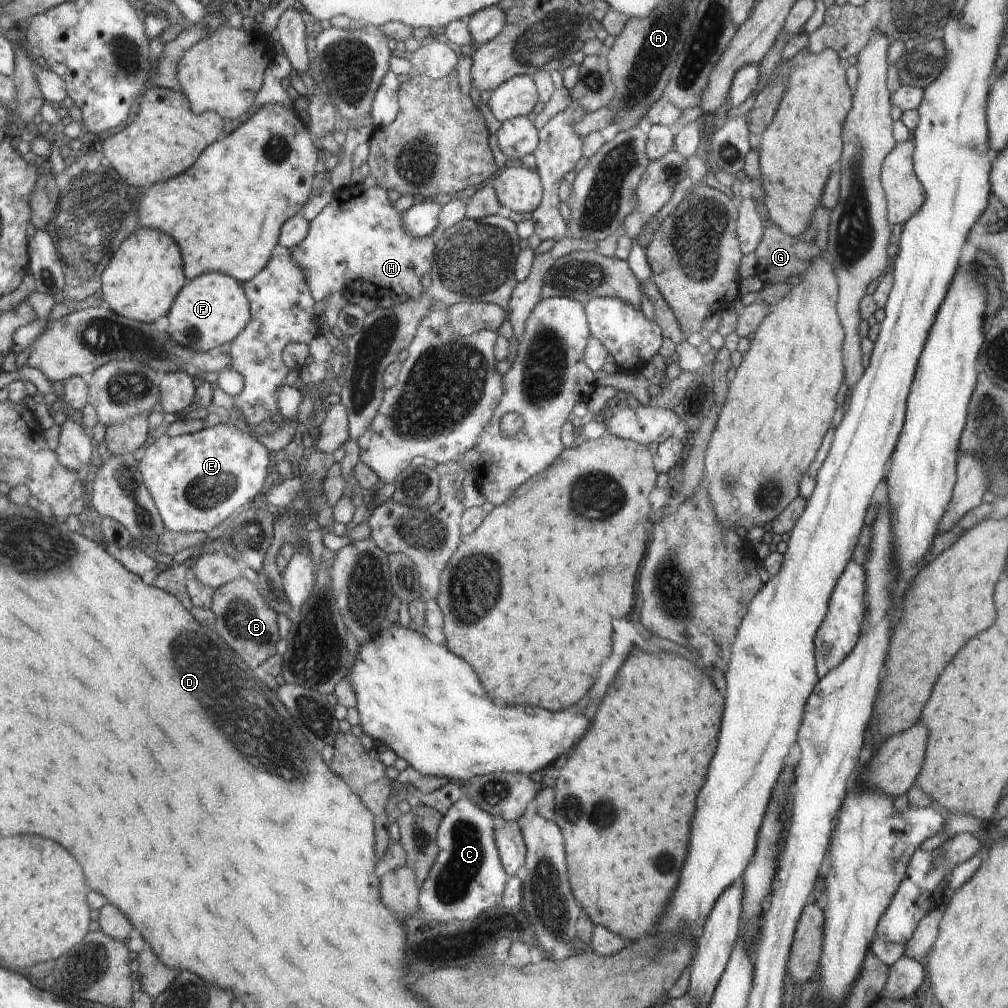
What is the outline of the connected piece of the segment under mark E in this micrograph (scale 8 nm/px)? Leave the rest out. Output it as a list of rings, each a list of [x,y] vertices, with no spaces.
[[[228,423],[177,437],[163,434],[150,443],[138,467],[166,531],[207,534],[262,492],[268,462],[268,450],[256,437]]]

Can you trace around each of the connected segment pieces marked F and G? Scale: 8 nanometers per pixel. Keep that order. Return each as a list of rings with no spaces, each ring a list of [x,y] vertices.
[[[209,272],[193,278],[189,285],[182,288],[166,318],[167,334],[176,344],[208,353],[208,350],[229,344],[240,336],[252,316],[251,310],[248,310],[244,284],[230,275]]]
[[[816,206],[816,210],[812,212],[810,228],[806,228],[802,236],[784,235],[778,225],[764,225],[761,241],[754,252],[757,257],[756,273],[765,286],[798,279],[807,269],[809,262],[827,250],[827,228],[830,215],[831,210],[825,209],[823,206]]]

